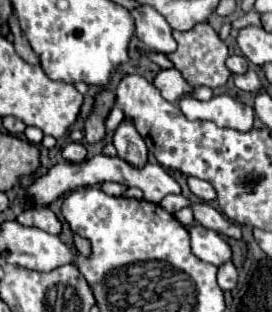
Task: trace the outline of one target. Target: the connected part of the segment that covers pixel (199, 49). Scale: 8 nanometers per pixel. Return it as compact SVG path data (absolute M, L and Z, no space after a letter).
M209 23L195 25L195 29L189 29L187 33L173 31L173 37L177 41L177 49L175 49L175 53L169 53L167 57L171 59L173 67L179 69L191 85L195 85L195 87L205 85L205 87L211 87L211 89L225 85L225 81L231 75L231 71L225 65L229 51L227 51L227 45L219 39L219 35L213 31L213 27Z

